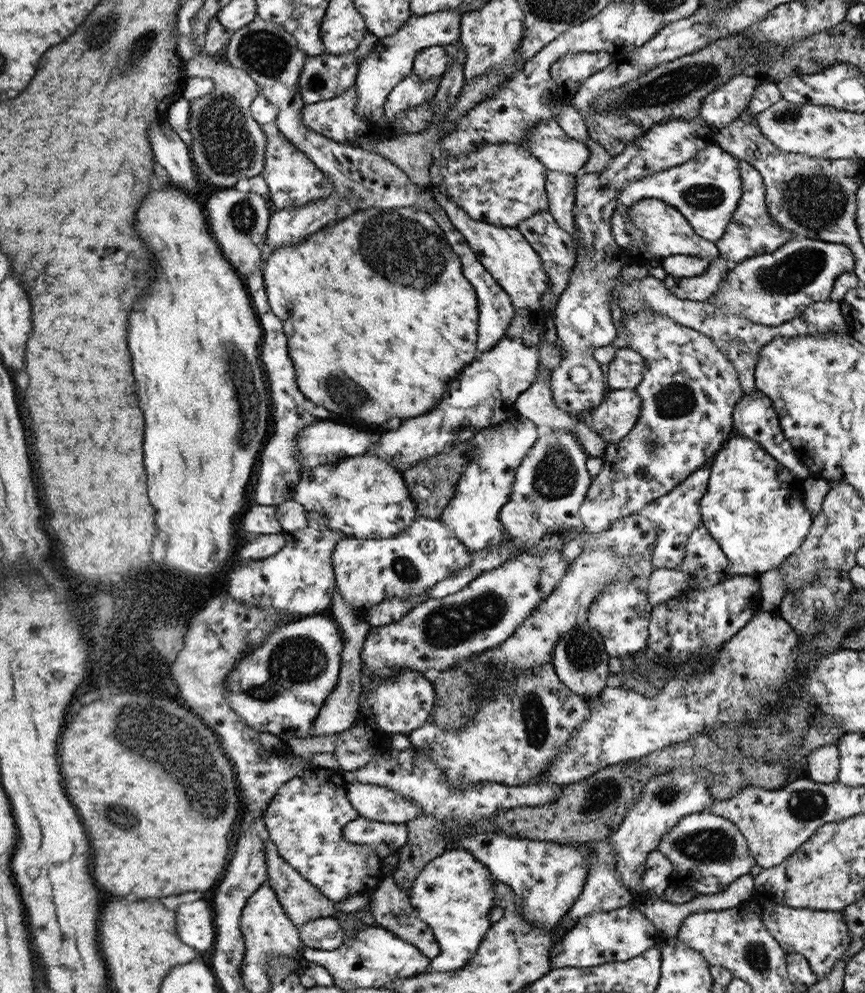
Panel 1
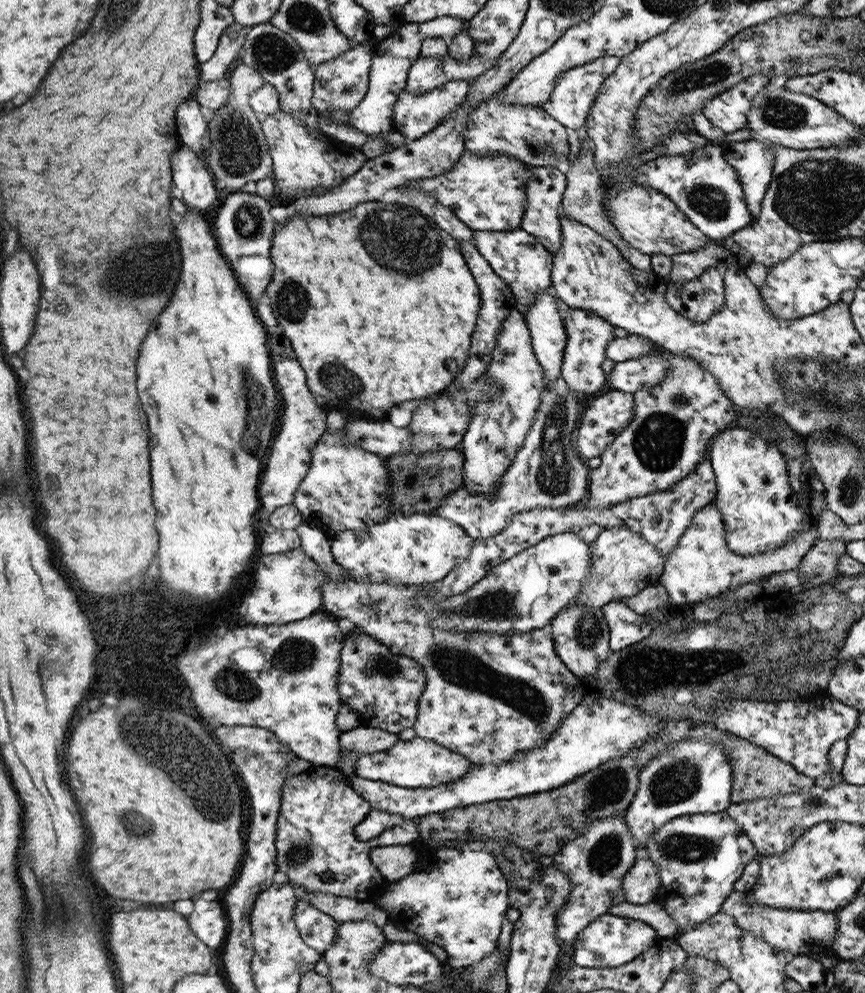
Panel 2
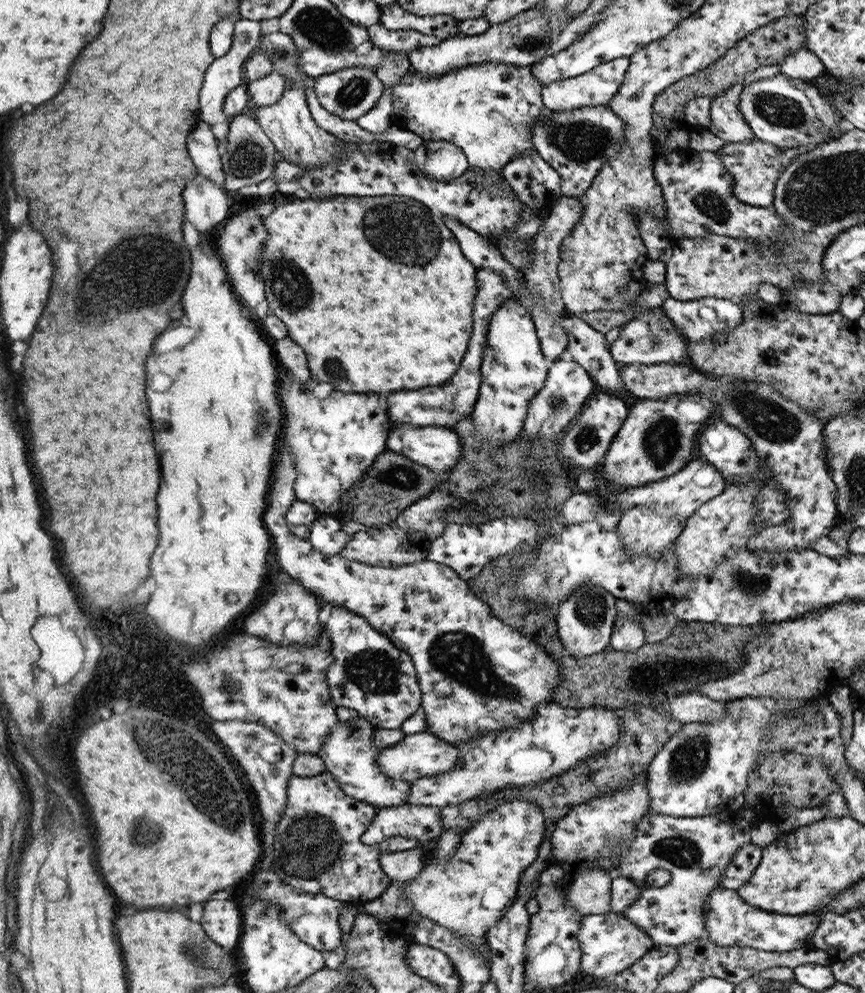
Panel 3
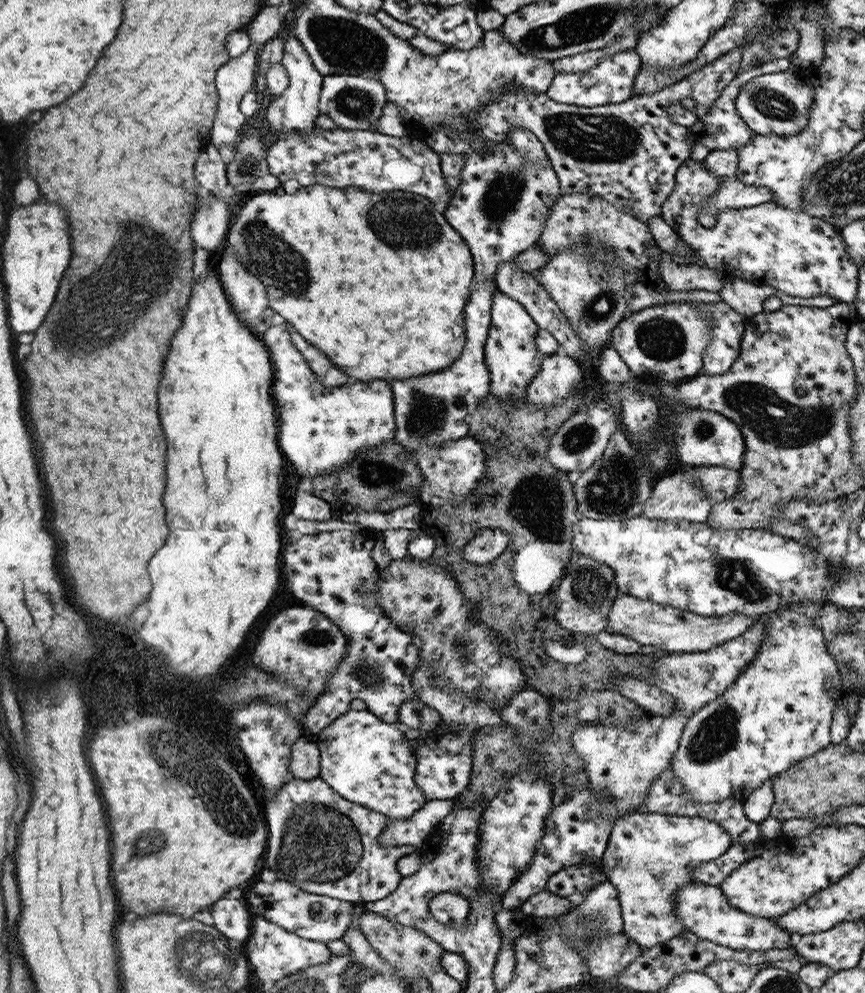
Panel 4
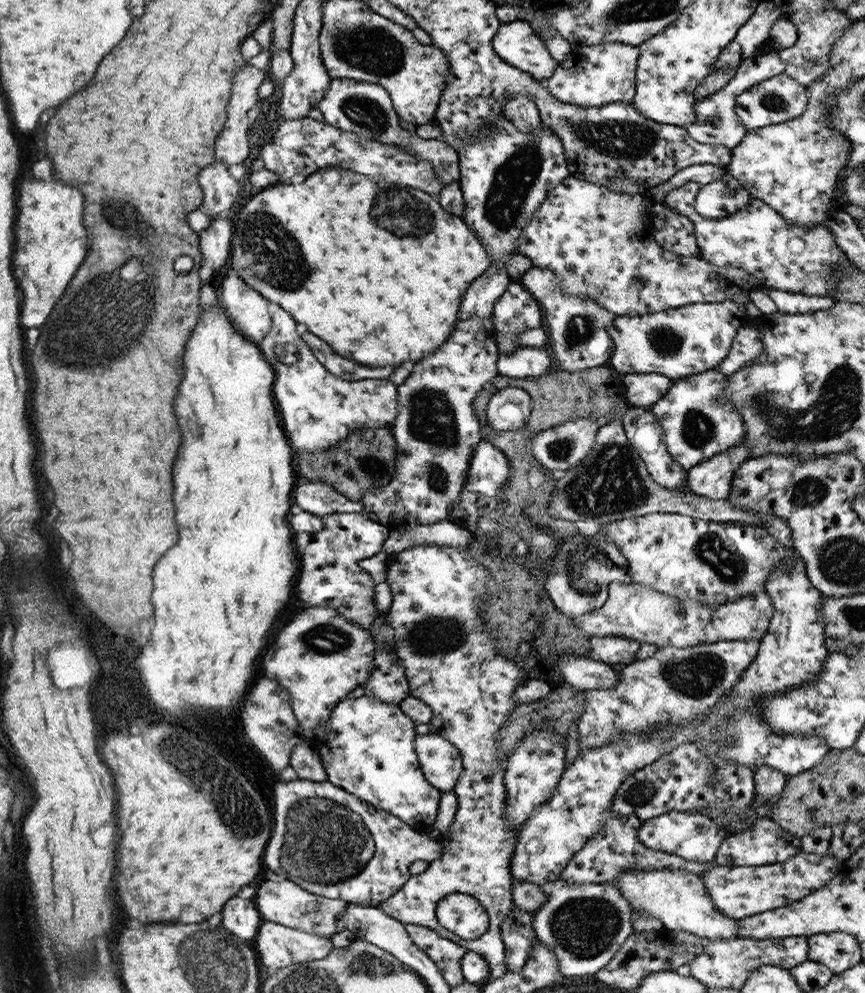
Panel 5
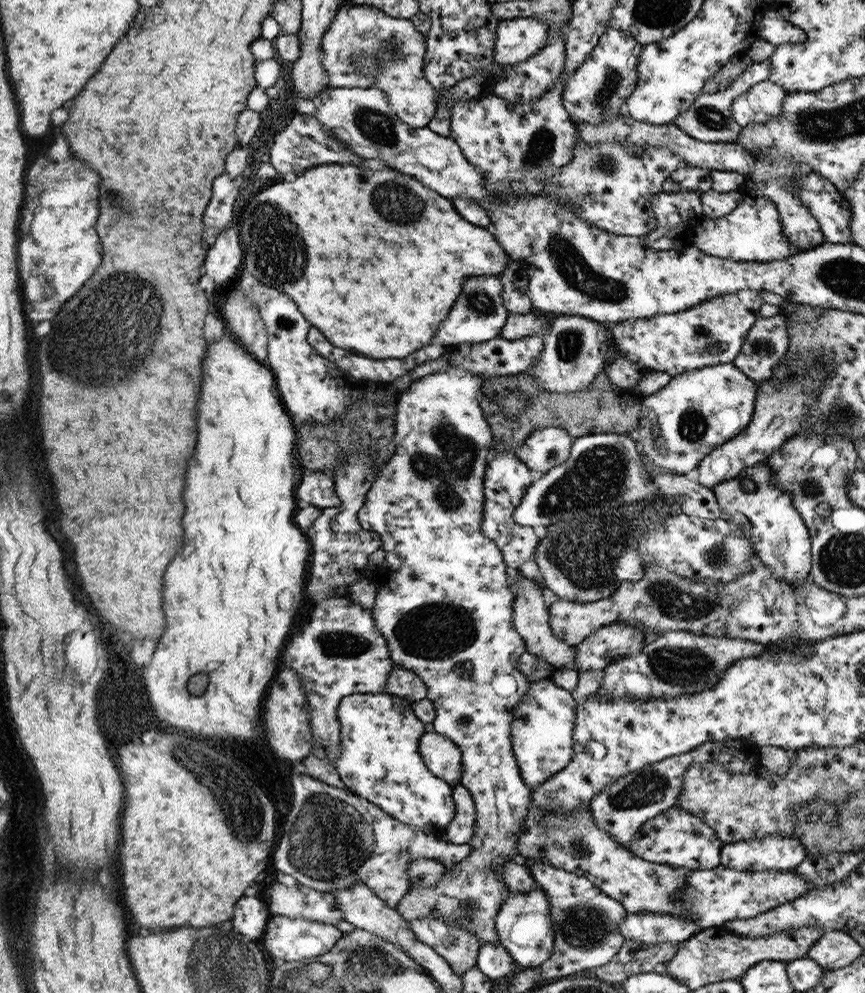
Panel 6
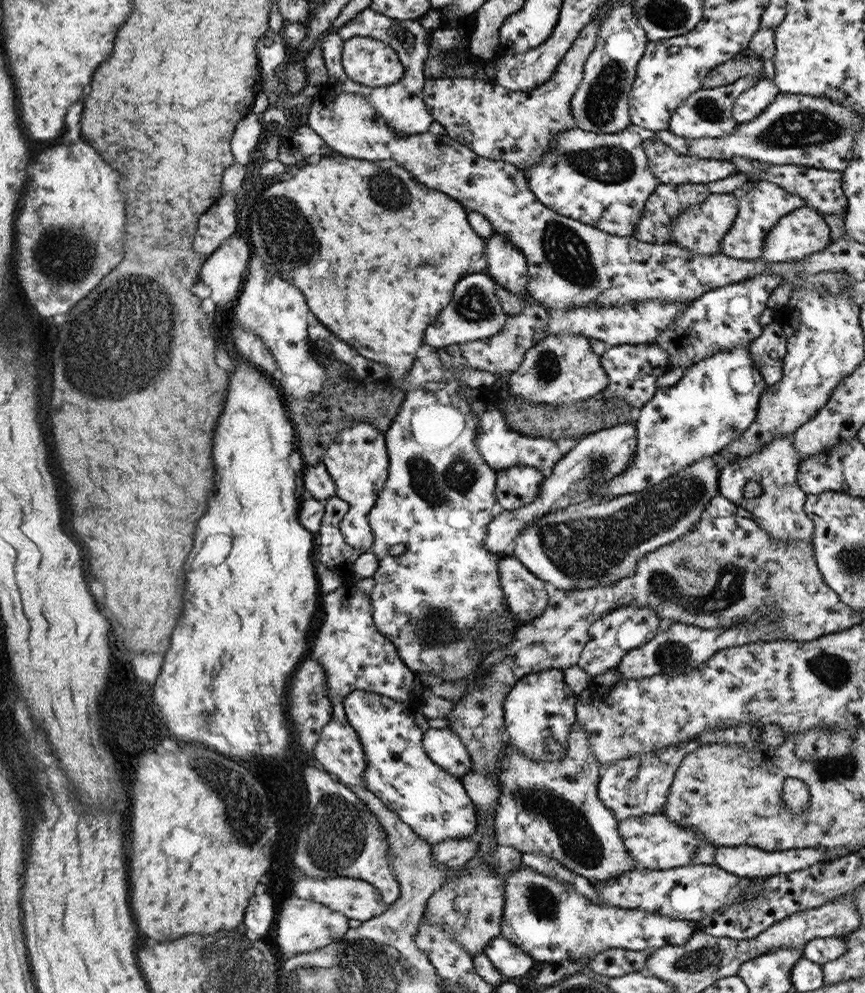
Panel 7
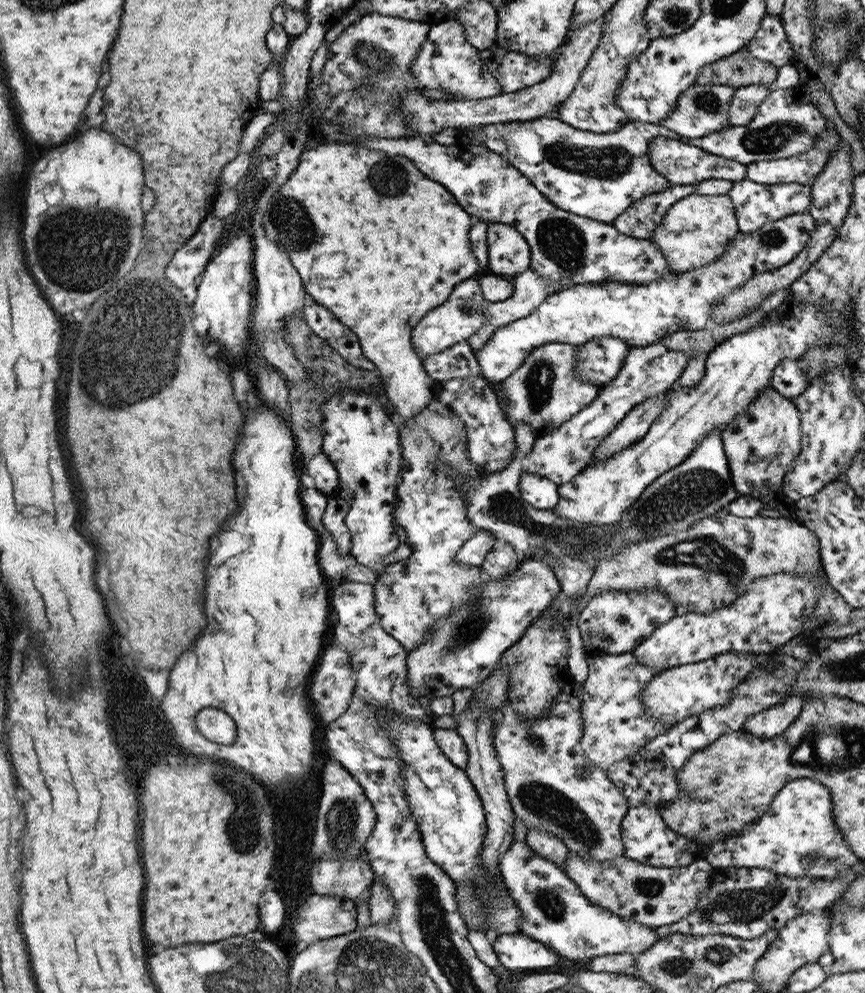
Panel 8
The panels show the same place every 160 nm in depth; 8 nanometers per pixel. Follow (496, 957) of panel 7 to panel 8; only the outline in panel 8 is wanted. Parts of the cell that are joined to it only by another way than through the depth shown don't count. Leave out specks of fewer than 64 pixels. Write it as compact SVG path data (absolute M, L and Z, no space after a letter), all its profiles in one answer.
M503 934L493 938L493 949L498 955L500 964L513 974L535 972L540 968L554 966L559 954L555 950L536 942L524 934Z

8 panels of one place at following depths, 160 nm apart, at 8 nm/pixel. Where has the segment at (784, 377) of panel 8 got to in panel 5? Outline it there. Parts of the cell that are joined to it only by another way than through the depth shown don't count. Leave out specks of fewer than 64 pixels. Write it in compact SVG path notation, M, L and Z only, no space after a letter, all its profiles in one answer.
M751 323L746 324L738 330L738 336L734 338L728 356L714 369L722 374L732 374L745 367L746 363L758 358L763 346L762 333L753 327Z

